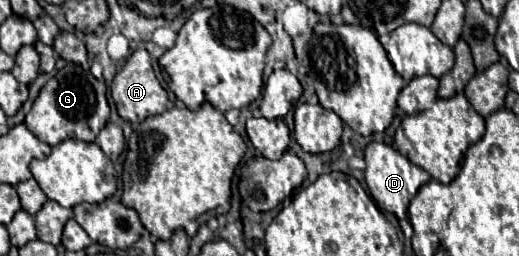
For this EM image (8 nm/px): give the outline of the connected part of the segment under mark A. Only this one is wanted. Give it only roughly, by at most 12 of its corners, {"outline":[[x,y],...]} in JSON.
{"outline":[[137,48],[115,74],[111,98],[127,122],[167,110],[167,92]]}

